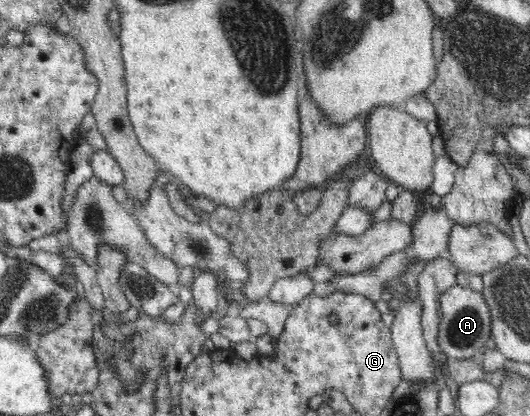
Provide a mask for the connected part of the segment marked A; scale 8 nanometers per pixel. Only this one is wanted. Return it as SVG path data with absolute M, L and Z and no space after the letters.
M464 286L449 287L440 294L441 318L438 324L437 342L449 359L463 360L477 357L484 350L484 343L491 337L490 310L484 296Z

